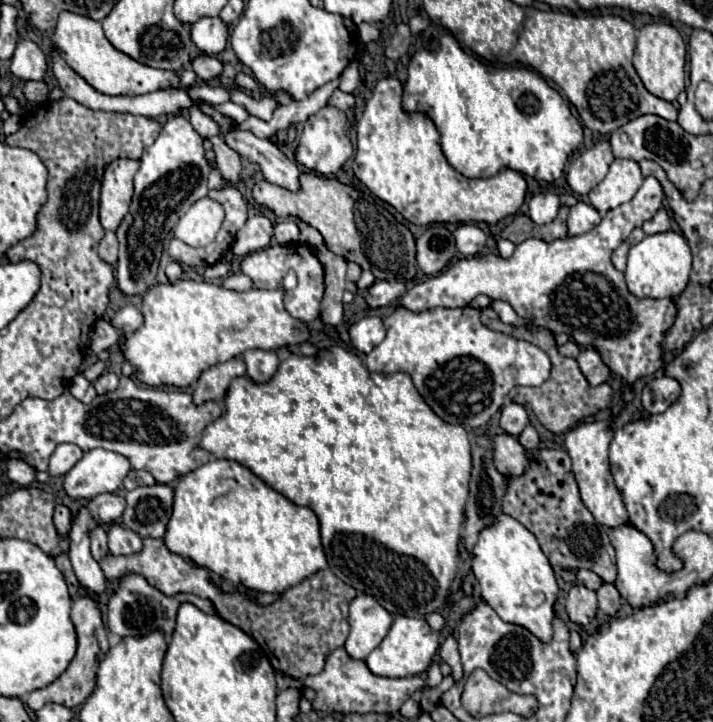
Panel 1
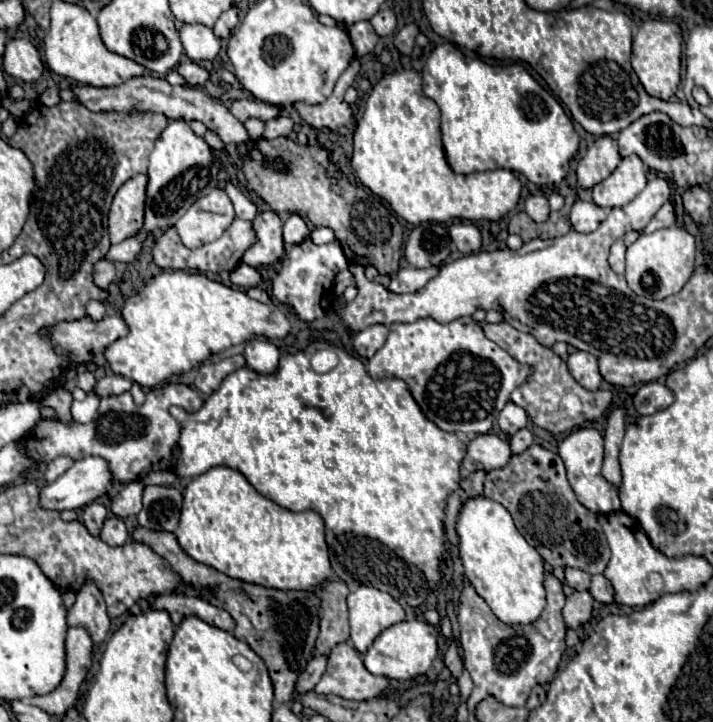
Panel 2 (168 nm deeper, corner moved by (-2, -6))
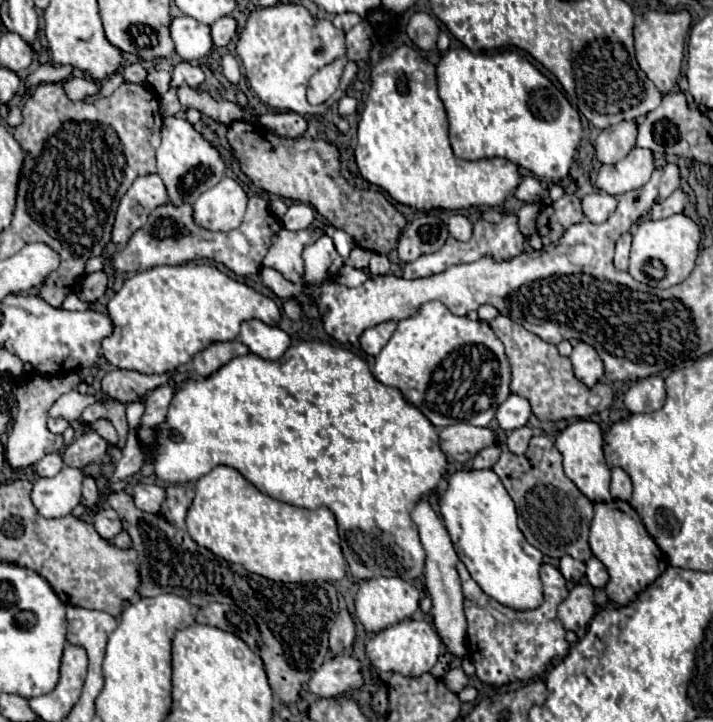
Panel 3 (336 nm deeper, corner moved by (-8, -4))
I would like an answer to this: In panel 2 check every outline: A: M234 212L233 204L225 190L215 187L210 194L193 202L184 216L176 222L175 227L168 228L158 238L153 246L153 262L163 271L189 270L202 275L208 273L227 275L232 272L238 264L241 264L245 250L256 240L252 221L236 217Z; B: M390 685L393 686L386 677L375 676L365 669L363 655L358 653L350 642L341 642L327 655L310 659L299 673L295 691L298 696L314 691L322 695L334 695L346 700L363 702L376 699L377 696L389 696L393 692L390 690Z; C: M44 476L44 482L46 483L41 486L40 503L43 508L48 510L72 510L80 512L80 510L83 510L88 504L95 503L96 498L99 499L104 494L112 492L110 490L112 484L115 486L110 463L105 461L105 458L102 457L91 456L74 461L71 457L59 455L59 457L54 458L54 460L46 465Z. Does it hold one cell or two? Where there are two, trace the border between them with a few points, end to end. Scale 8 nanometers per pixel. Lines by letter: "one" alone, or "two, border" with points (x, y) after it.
A: two, border (235, 216), (218, 237), (194, 248), (189, 248), (179, 239), (174, 229), (175, 227)
B: two, border (327, 655), (325, 670), (315, 683), (314, 690)
C: two, border (74, 463), (56, 479), (46, 483)

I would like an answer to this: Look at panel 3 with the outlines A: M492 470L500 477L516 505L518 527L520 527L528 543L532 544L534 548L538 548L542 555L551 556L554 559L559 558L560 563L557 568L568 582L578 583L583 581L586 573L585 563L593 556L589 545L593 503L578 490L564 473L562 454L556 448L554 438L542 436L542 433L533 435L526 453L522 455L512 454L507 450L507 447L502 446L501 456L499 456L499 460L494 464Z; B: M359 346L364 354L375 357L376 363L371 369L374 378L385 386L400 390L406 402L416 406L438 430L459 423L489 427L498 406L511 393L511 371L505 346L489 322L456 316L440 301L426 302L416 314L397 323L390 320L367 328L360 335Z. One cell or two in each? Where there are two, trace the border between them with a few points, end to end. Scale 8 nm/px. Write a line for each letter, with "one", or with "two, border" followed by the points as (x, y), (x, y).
A: two, border (559, 558), (564, 554), (569, 554), (575, 559), (585, 562)
B: two, border (397, 323), (381, 350), (374, 356)

